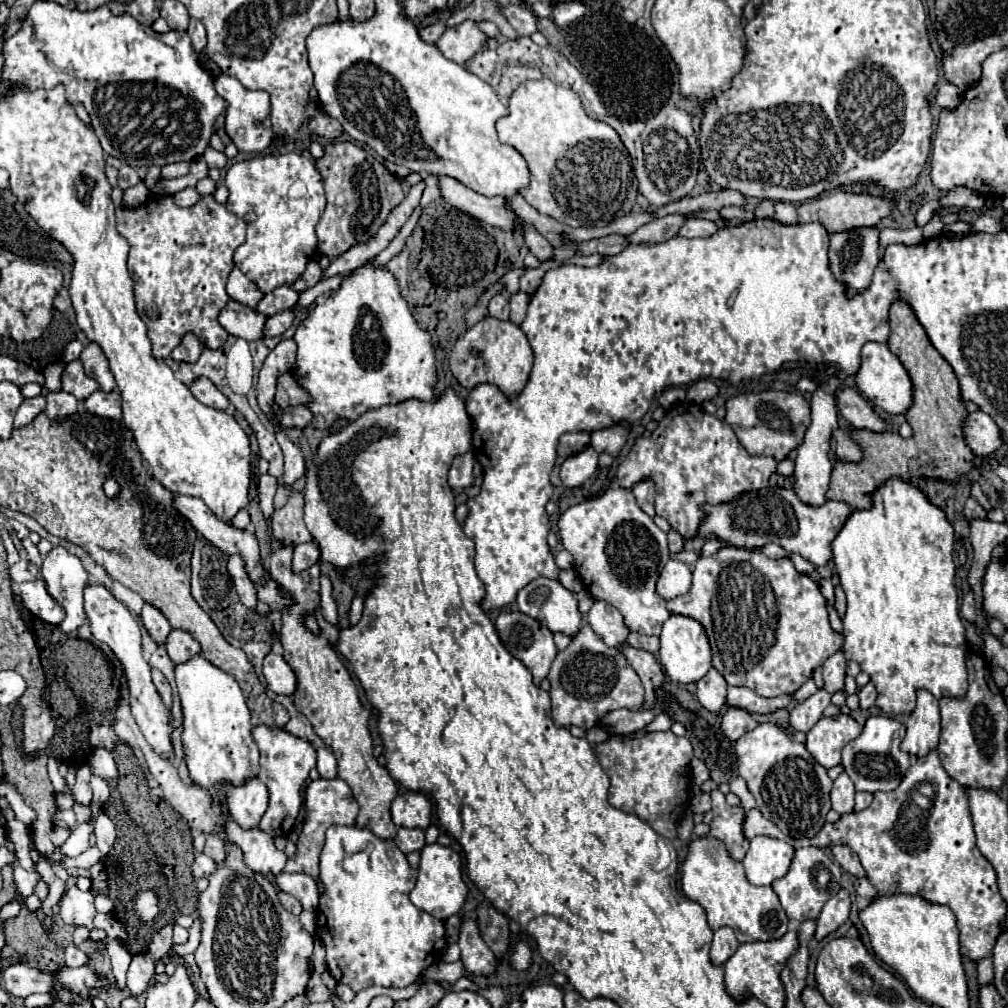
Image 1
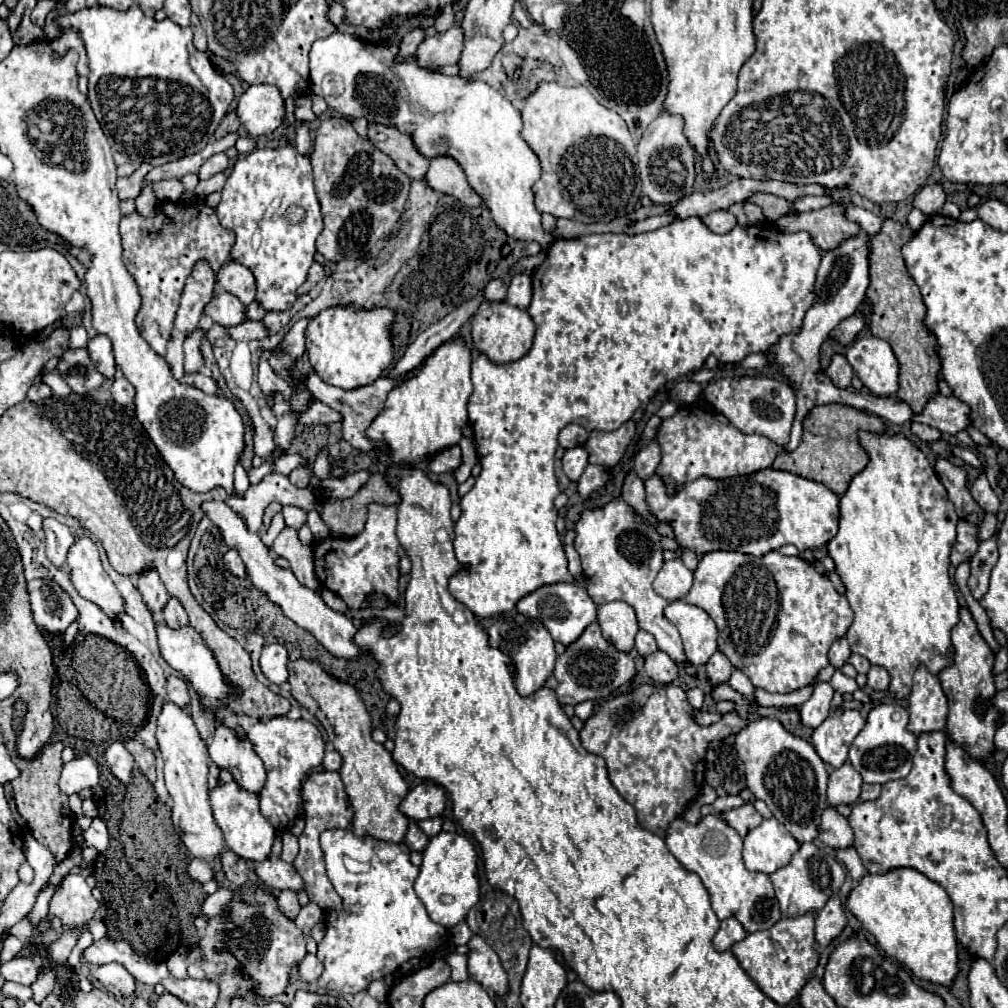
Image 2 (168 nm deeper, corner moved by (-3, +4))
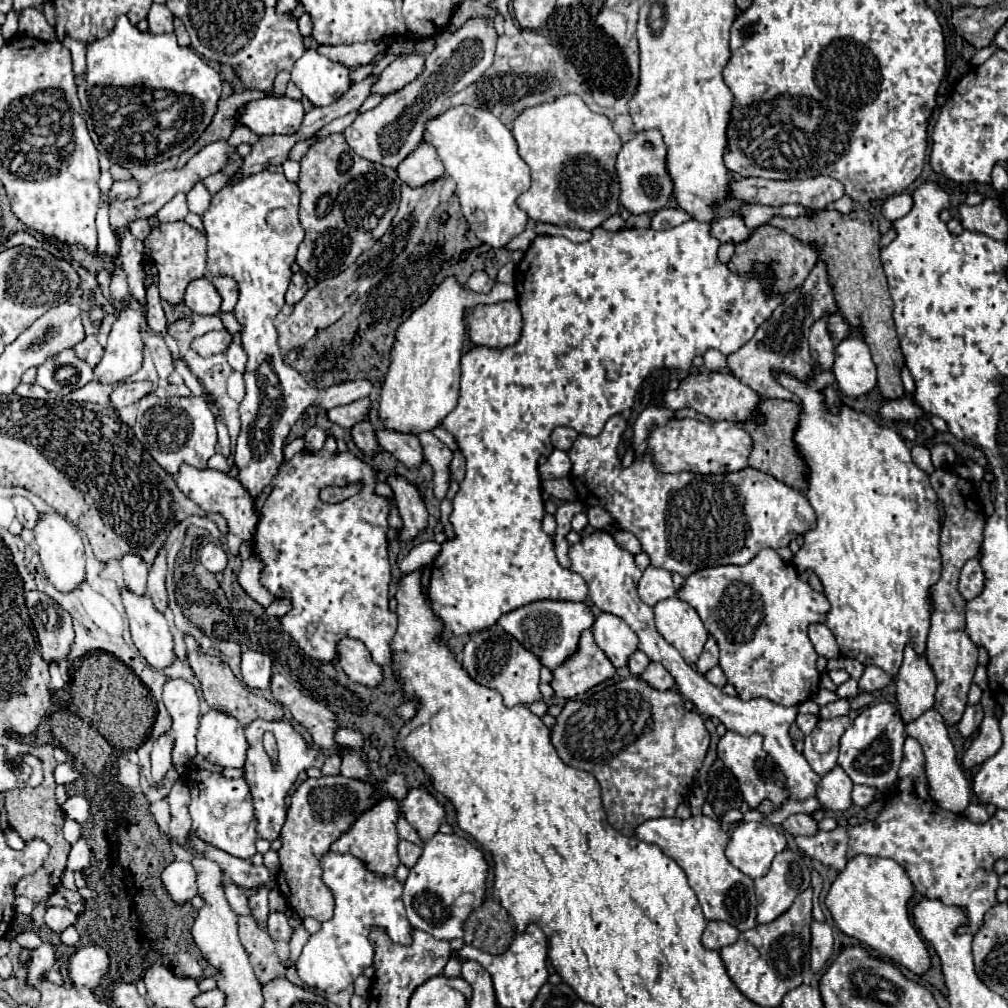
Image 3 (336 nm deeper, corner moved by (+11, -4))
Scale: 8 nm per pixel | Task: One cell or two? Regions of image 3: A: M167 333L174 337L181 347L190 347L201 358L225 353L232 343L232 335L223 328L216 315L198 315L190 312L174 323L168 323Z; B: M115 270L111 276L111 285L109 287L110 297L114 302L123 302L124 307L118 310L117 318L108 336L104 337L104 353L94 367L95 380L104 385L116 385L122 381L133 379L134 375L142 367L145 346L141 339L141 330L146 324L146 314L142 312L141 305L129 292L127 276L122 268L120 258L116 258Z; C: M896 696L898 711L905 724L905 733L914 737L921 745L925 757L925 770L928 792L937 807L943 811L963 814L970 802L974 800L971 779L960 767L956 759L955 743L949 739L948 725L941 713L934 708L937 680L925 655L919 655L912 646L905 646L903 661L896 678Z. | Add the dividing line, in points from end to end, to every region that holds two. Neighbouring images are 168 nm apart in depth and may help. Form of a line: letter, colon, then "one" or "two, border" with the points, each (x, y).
A: two, border (222, 328), (200, 334), (189, 346)
B: one
C: two, border (933, 708), (928, 708), (906, 724)

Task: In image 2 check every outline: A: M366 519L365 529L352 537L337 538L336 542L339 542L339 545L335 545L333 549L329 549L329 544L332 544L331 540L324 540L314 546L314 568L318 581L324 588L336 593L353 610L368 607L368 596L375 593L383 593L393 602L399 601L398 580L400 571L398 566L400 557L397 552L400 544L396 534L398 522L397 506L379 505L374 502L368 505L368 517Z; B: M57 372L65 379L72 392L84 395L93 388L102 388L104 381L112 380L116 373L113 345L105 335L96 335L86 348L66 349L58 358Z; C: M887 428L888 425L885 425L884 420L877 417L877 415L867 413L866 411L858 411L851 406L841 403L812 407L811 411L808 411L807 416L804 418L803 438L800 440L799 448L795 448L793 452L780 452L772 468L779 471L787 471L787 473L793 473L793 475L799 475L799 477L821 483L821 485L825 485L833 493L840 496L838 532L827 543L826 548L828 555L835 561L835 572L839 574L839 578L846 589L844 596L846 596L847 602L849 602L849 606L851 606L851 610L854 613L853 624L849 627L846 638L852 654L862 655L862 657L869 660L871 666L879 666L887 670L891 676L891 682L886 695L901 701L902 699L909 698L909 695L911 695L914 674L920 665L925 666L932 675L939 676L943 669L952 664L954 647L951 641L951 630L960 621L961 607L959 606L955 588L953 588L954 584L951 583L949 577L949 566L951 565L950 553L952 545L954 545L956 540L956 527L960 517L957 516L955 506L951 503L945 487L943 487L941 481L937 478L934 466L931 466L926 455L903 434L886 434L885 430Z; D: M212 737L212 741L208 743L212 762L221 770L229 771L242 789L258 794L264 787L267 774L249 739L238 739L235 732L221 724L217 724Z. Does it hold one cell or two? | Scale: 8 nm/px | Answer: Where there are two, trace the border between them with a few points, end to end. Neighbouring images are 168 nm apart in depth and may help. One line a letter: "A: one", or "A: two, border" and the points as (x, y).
A: one
B: two, border (86, 348), (94, 368), (105, 380)
C: two, border (885, 434), (864, 430), (857, 434), (867, 453), (866, 465), (840, 496)
D: one

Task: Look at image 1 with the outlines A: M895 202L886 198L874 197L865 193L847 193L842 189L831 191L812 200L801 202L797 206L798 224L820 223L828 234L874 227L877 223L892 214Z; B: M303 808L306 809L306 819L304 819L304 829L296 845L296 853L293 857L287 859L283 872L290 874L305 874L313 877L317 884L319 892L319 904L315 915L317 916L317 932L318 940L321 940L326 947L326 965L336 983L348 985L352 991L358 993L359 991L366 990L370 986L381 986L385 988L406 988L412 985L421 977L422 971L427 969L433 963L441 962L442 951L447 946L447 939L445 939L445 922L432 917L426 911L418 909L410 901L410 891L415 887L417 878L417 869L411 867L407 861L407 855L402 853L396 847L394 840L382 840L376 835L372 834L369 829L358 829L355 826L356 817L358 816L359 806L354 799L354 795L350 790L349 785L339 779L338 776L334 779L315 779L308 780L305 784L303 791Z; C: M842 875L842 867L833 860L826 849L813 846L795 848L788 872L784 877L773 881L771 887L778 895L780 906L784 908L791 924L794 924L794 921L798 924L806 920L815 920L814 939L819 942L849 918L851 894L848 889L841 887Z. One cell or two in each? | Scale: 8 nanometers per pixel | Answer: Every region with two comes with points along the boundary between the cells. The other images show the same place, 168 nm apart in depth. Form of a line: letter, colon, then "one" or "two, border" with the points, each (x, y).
A: one
B: two, border (354, 825), (332, 824), (324, 832), (318, 858), (319, 879), (324, 886), (321, 896)
C: two, border (842, 887), (823, 905), (815, 919)

